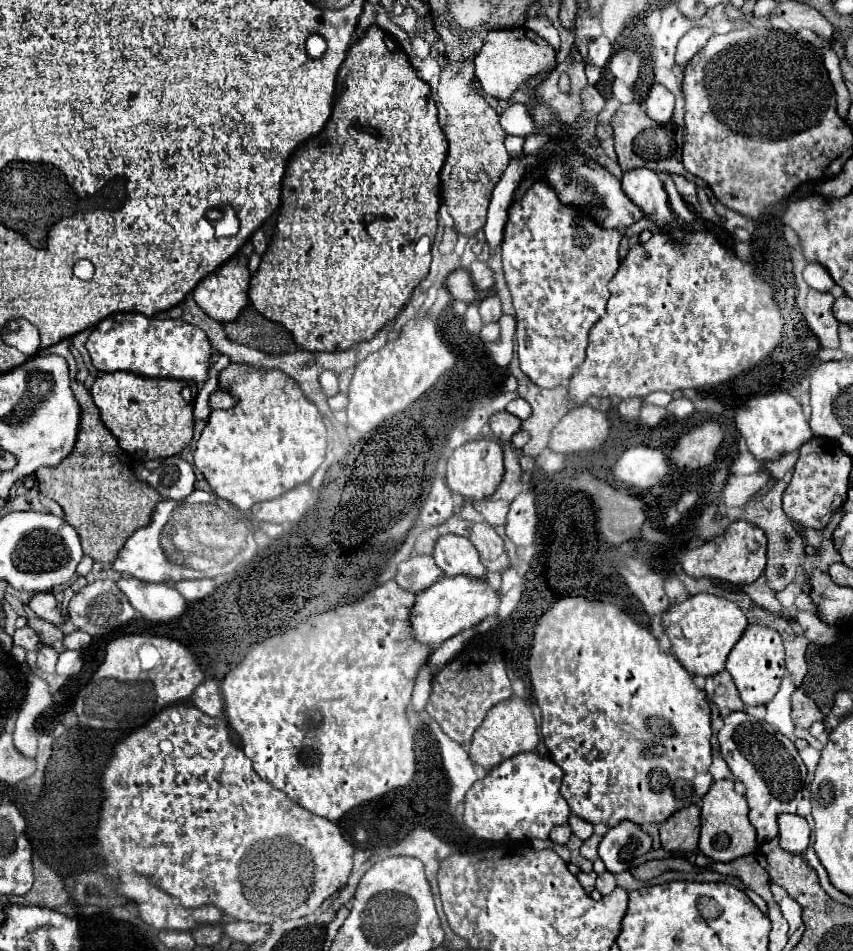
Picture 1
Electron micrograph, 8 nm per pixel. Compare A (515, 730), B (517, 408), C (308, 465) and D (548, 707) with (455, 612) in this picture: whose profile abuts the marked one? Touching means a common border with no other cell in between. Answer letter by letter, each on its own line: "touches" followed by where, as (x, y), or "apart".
A: apart
B: apart
C: apart
D: apart

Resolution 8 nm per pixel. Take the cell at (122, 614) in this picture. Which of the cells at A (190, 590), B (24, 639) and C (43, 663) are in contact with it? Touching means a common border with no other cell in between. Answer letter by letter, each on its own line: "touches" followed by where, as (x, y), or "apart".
A: apart
B: apart
C: apart

